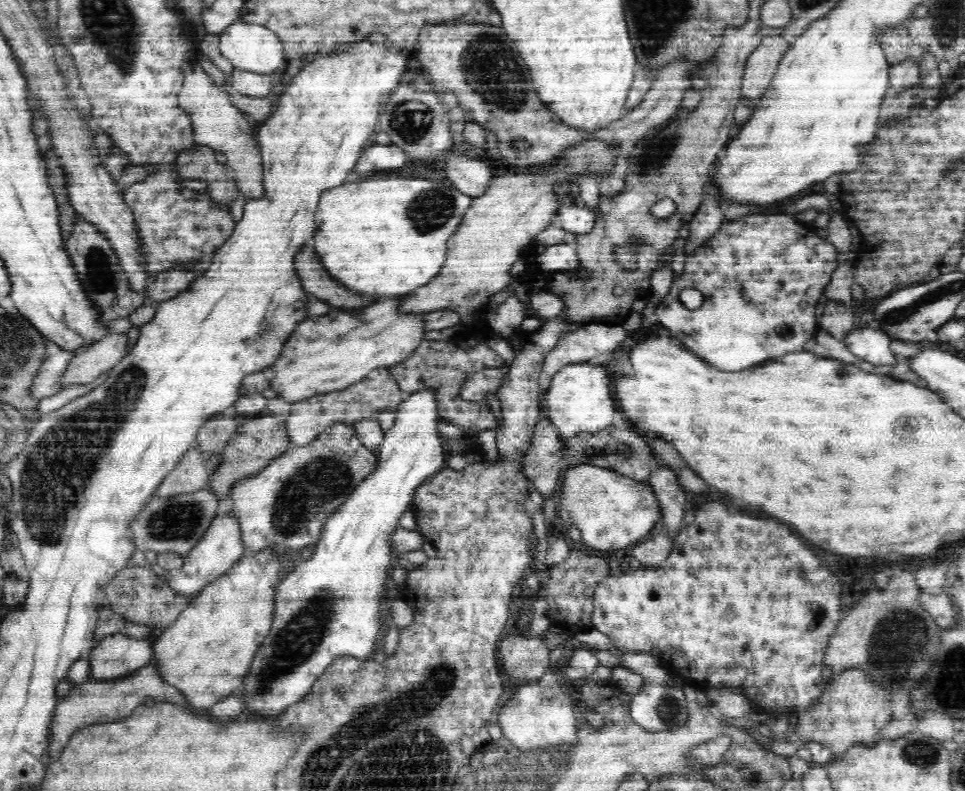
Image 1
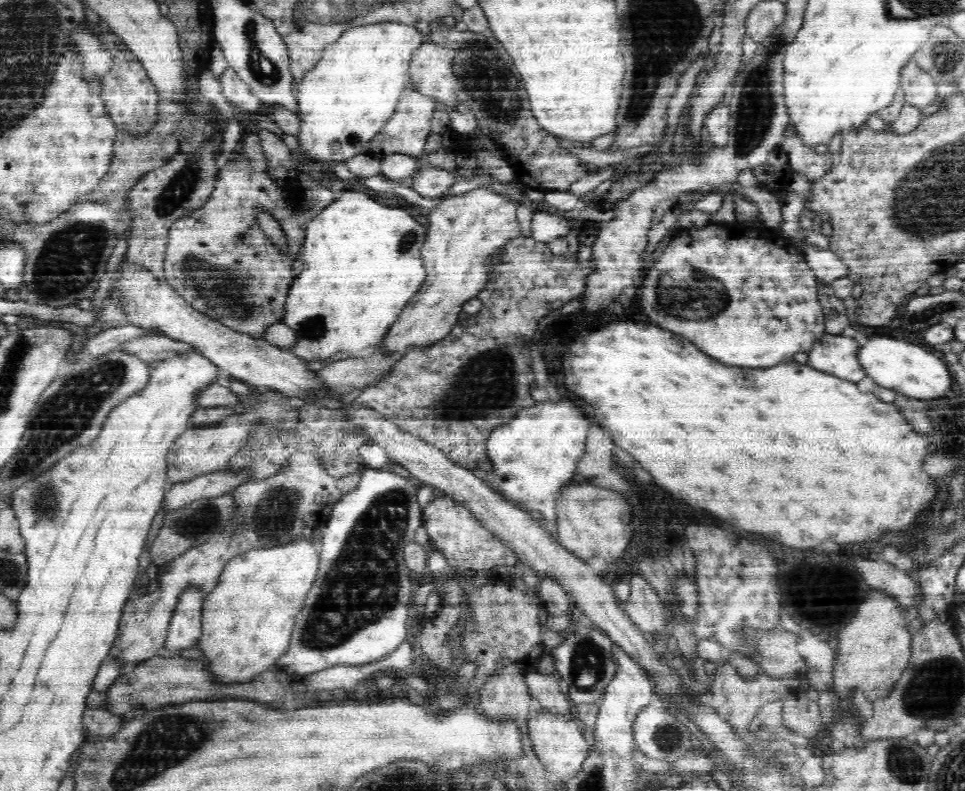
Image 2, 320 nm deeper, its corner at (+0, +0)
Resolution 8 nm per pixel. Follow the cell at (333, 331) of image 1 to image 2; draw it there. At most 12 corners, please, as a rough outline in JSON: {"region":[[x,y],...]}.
{"region":[[488,187],[427,212],[427,272],[382,350],[441,341],[518,238],[520,203]]}

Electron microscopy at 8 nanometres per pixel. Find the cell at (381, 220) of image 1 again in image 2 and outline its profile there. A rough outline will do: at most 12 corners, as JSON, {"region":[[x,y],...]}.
{"region":[[344,191],[285,316],[314,365],[369,354],[425,281],[426,228]]}

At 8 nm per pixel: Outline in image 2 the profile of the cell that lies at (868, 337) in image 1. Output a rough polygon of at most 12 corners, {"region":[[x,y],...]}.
{"region":[[826,333],[805,364],[850,382],[865,369],[862,345],[851,337]]}

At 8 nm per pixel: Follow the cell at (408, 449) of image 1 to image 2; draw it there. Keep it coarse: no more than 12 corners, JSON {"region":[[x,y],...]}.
{"region":[[370,469],[317,531],[318,580],[275,663],[386,658],[415,594],[410,480]]}

